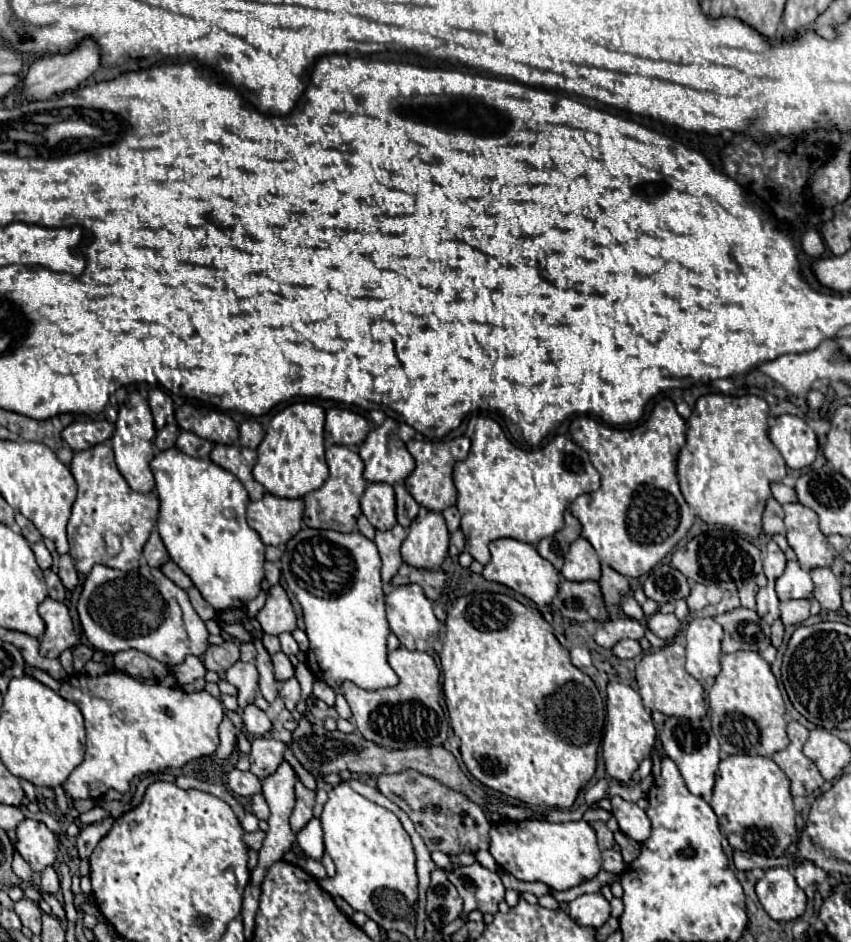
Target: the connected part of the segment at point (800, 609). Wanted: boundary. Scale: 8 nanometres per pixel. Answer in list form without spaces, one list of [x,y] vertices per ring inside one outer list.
[[[802,598],[802,600],[786,600],[786,602],[780,602],[780,612],[782,612],[780,618],[782,618],[784,626],[802,624],[810,616],[810,600]]]

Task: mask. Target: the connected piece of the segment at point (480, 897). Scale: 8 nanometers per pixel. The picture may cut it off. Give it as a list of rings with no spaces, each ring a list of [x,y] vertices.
[[[478,862],[472,866],[456,868],[448,874],[450,882],[458,888],[464,900],[464,912],[480,910],[480,912],[498,912],[498,904],[504,900],[504,884],[496,872],[480,866]]]

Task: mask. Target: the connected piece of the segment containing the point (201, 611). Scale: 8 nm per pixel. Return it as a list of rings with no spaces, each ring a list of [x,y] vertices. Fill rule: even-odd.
[[[190,588],[190,590],[188,590],[188,596],[190,596],[190,602],[192,602],[194,610],[198,612],[198,616],[200,616],[202,620],[212,620],[212,618],[216,618],[216,610],[202,598],[202,594],[198,592],[198,588]]]

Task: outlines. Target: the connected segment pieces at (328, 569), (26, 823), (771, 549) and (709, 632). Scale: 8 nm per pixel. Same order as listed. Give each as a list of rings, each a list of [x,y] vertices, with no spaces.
[[[302,528],[284,548],[280,558],[282,576],[304,610],[306,634],[310,648],[306,652],[306,666],[314,676],[326,682],[330,688],[340,688],[346,680],[354,682],[364,690],[380,690],[398,684],[396,672],[386,660],[386,638],[390,634],[384,610],[384,590],[380,580],[380,556],[376,544],[360,532],[332,532]]]
[[[24,818],[16,826],[16,850],[34,872],[42,872],[46,866],[54,864],[58,840],[46,824]]]
[[[772,540],[768,542],[768,550],[764,556],[764,574],[770,582],[774,582],[786,568],[786,558],[784,552],[778,548],[778,544]]]
[[[694,618],[686,630],[686,670],[696,680],[714,678],[720,672],[722,626],[714,618]]]

